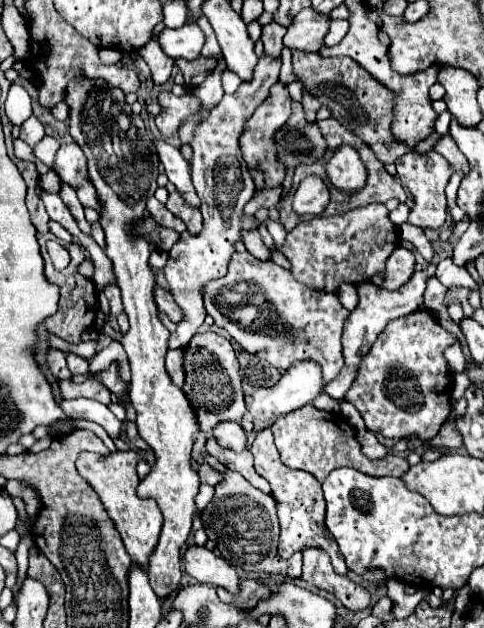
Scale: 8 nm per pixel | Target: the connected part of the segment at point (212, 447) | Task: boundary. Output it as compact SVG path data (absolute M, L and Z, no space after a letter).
M208 437L208 441L206 441L206 451L208 451L212 457L216 457L222 465L226 465L228 469L238 471L238 473L240 473L246 481L250 481L254 487L262 489L264 493L270 493L268 481L262 479L262 477L254 471L254 467L252 467L252 453L250 453L248 449L244 449L244 451L240 451L240 453L230 451L230 449L222 449L222 447L218 447L218 443L214 441L214 437Z

